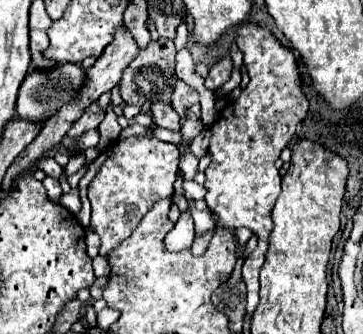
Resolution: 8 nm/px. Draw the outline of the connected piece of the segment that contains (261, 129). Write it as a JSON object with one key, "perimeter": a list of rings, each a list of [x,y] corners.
{"perimeter":[[[246,21],[236,27],[236,45],[244,53],[244,67],[250,83],[240,97],[228,103],[208,129],[212,133],[208,153],[212,157],[206,169],[206,203],[218,217],[218,225],[226,229],[248,227],[258,235],[256,249],[246,257],[242,277],[248,287],[248,315],[256,311],[258,275],[268,249],[268,235],[272,231],[270,211],[280,195],[280,173],[274,167],[282,149],[292,141],[296,125],[308,113],[308,99],[302,89],[302,73],[294,53],[284,47],[268,27]]]}

